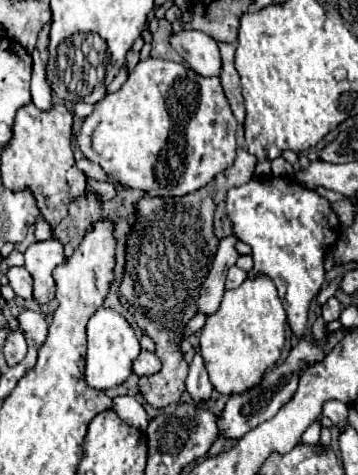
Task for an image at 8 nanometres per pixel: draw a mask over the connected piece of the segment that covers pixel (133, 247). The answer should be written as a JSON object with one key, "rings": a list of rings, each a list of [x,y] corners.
{"rings":[[[238,149],[238,157],[234,161],[234,169],[228,169],[220,173],[216,179],[212,179],[206,187],[188,193],[184,197],[144,197],[138,203],[138,223],[134,231],[128,237],[128,249],[126,249],[126,275],[120,285],[120,301],[122,305],[136,317],[138,325],[144,329],[146,335],[150,335],[156,341],[156,355],[162,361],[162,369],[152,377],[140,377],[140,393],[144,395],[146,403],[152,407],[166,407],[170,403],[176,403],[184,393],[184,381],[188,375],[188,365],[180,351],[182,341],[182,327],[198,313],[196,299],[198,291],[204,283],[204,277],[210,271],[214,253],[218,249],[218,239],[212,233],[212,219],[214,209],[220,201],[224,201],[226,191],[236,185],[244,185],[254,175],[256,157],[244,149]]]}

